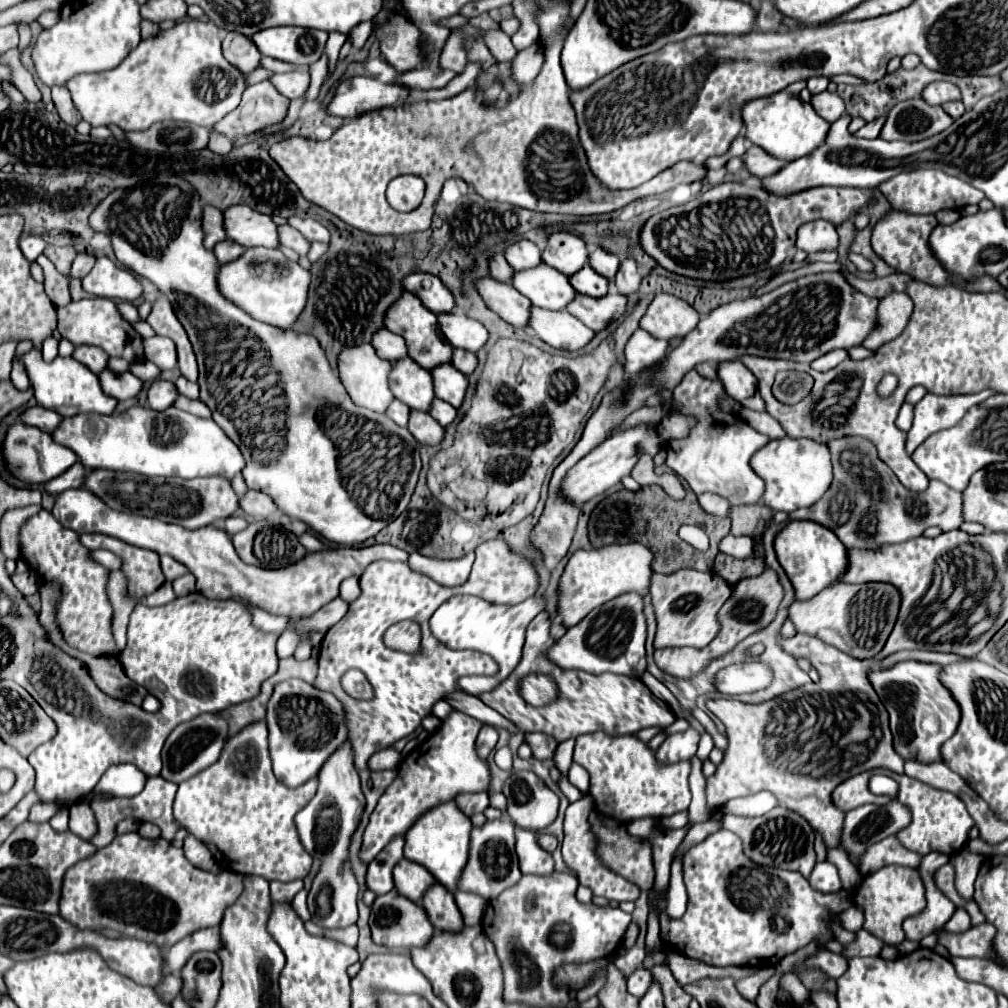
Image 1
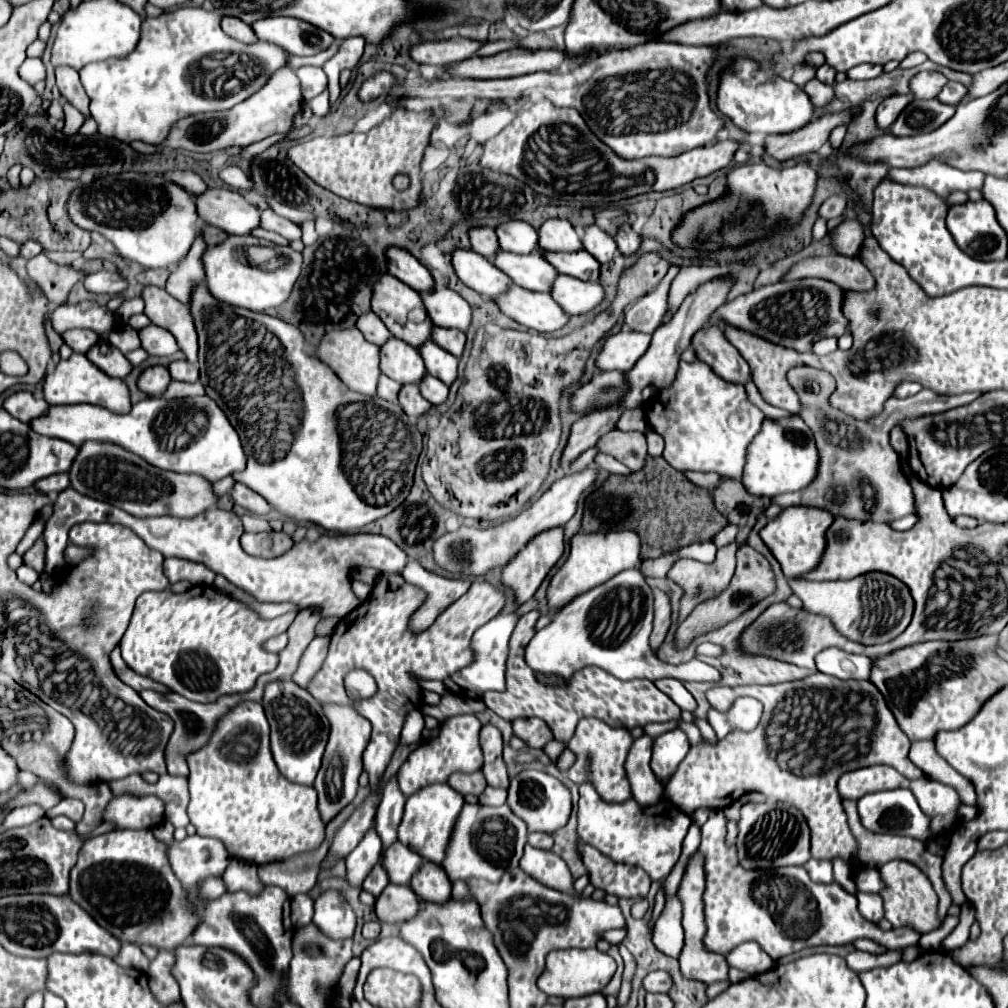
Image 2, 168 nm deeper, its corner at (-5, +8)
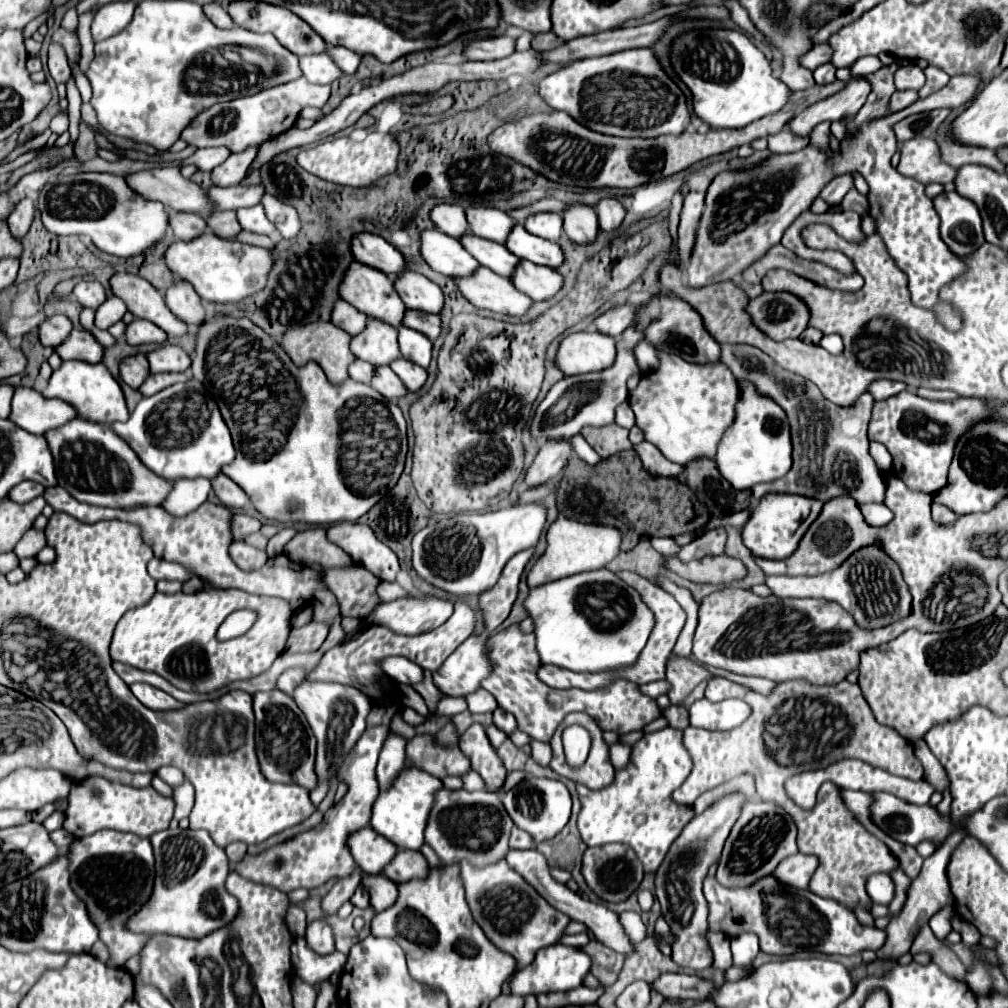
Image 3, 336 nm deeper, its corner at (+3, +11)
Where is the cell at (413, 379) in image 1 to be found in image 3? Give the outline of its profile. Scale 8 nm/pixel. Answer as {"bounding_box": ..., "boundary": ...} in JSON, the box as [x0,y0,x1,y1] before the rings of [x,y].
{"bounding_box":[350,318,398,366],"boundary":[[[368,318],[362,334],[352,336],[350,350],[356,358],[362,358],[374,366],[388,364],[398,354],[398,330],[376,318]]]}

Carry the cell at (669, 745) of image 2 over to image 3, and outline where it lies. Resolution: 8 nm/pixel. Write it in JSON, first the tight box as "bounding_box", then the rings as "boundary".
{"bounding_box":[578,728,694,872],"boundary":[[[662,728],[652,734],[644,734],[632,746],[630,762],[626,768],[616,770],[616,778],[602,790],[590,790],[578,784],[578,796],[582,810],[578,814],[578,830],[588,846],[602,846],[620,842],[632,846],[644,864],[644,872],[656,872],[670,848],[670,842],[678,838],[682,826],[694,816],[692,806],[676,804],[670,796],[682,786],[692,772],[692,758],[682,744],[682,730]]]}

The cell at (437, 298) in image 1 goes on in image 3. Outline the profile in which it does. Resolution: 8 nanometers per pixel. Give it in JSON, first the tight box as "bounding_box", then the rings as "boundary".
{"bounding_box":[350,232,404,276],"boundary":[[[370,232],[354,234],[350,240],[350,250],[354,260],[372,266],[388,276],[396,276],[404,268],[402,254],[392,244],[388,244],[382,236]]]}

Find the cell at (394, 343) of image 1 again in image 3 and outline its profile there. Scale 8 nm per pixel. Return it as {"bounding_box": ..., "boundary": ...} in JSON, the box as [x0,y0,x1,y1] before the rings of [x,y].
{"bounding_box":[332,300,366,336],"boundary":[[[336,300],[334,302],[334,310],[332,310],[332,324],[342,328],[344,332],[348,332],[350,336],[360,334],[362,326],[366,326],[366,314],[358,312],[354,306],[350,306],[344,300]]]}

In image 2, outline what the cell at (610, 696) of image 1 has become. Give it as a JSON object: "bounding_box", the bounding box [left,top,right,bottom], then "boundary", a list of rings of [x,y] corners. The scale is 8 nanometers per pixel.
{"bounding_box":[482,611,680,743],"boundary":[[[538,611],[522,615],[512,633],[510,657],[506,669],[506,691],[502,693],[488,691],[482,697],[486,707],[492,709],[496,715],[500,715],[506,721],[514,721],[520,717],[540,717],[552,729],[554,739],[564,743],[570,741],[578,721],[584,717],[596,717],[608,723],[610,727],[624,727],[624,729],[634,729],[638,725],[644,727],[654,721],[664,723],[670,719],[680,719],[680,707],[668,695],[664,695],[652,681],[646,679],[620,681],[600,667],[584,667],[576,671],[564,685],[546,685],[538,681],[536,673],[524,661],[524,649],[536,633],[538,617],[540,617]]]}

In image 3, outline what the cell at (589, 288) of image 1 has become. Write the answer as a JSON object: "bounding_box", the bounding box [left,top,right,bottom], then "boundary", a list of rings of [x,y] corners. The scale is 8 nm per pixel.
{"bounding_box":[504,224,564,268],"boundary":[[[514,224],[506,244],[504,244],[512,254],[516,254],[520,260],[530,260],[540,266],[550,266],[558,268],[564,262],[562,248],[556,242],[538,238],[534,234],[528,234],[522,224]]]}

